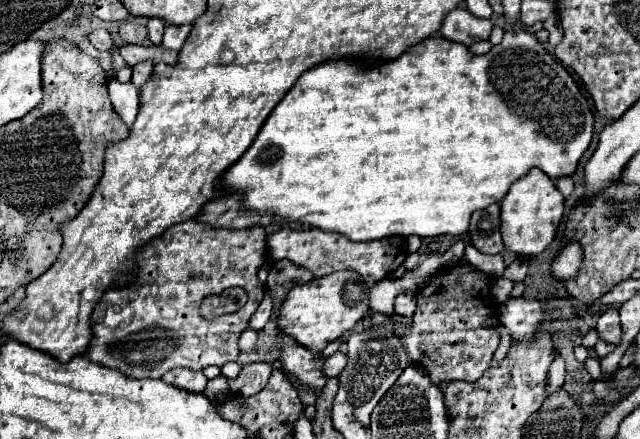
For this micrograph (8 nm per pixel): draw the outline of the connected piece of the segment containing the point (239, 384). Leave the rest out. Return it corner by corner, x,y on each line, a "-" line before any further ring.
252,363
245,366
237,380
229,380
229,386
233,392
241,396
253,396
260,392
267,384
272,374
272,366
268,363

